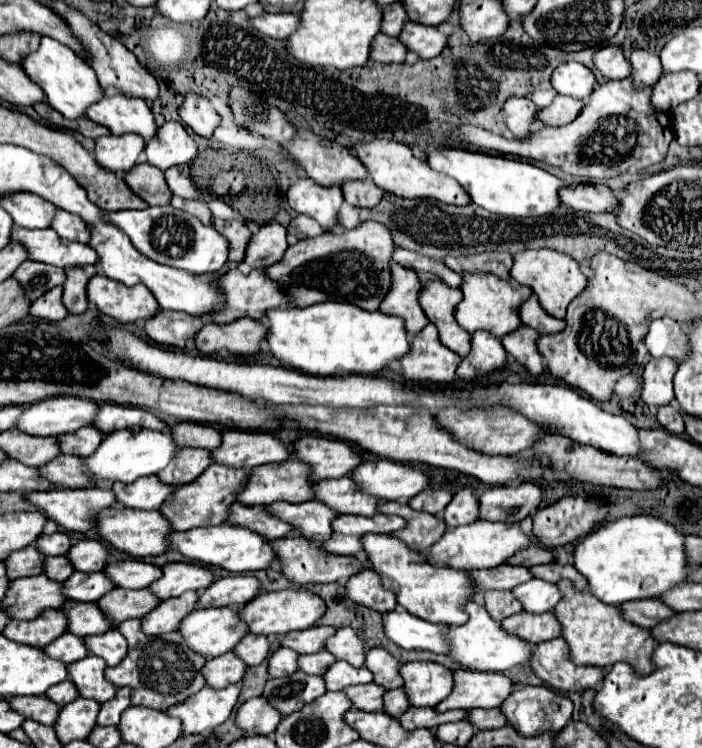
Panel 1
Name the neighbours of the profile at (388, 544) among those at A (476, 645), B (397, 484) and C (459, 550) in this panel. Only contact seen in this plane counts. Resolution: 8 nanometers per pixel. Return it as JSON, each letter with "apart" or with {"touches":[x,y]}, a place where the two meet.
{"A":{"touches":[464,612]},"B":"apart","C":{"touches":[442,565]}}

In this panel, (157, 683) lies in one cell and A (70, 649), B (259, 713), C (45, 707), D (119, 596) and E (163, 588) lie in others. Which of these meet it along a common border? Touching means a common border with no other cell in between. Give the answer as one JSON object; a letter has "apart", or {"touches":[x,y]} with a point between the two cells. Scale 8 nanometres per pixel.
{"A":"apart","B":"apart","C":"apart","D":{"touches":[126,620]},"E":"apart"}

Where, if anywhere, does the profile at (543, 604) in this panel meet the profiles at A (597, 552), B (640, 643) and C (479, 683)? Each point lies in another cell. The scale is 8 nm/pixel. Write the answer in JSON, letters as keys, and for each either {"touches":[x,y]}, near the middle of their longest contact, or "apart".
{"A":"apart","B":{"touches":[559,598]},"C":"apart"}

